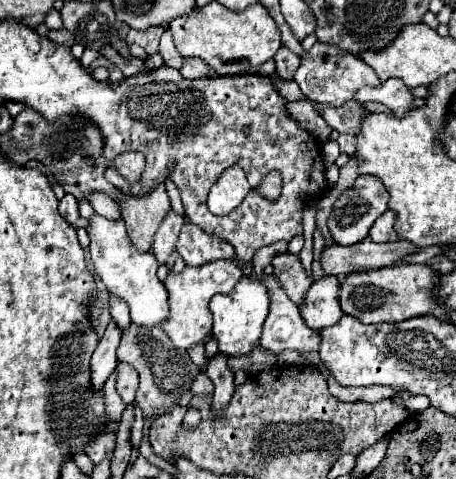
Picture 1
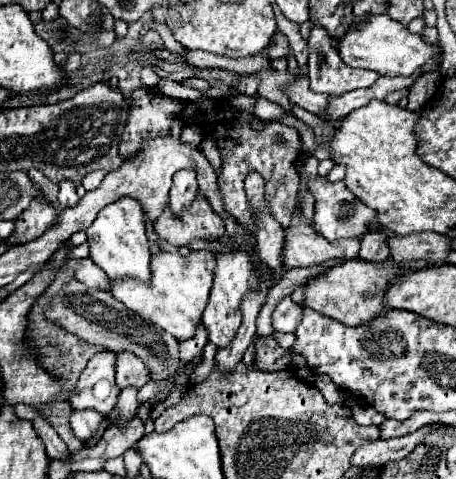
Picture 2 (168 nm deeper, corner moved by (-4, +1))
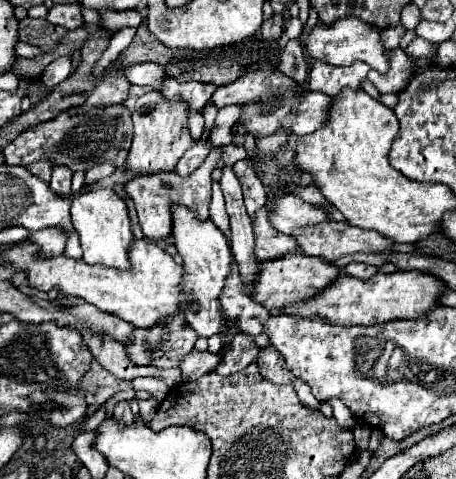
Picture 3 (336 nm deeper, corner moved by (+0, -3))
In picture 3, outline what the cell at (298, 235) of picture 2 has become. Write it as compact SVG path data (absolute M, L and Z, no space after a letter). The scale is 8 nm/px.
M262 208L256 214L254 220L254 254L258 254L258 258L262 260L274 260L280 258L286 252L298 252L298 244L294 238L274 230L274 226L268 220L270 208Z

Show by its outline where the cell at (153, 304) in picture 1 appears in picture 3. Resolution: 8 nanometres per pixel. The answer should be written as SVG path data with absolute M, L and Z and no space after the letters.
M94 188L74 198L72 202L72 224L80 234L82 256L88 264L102 264L110 268L130 268L128 246L134 242L130 230L130 218L126 202L112 188Z

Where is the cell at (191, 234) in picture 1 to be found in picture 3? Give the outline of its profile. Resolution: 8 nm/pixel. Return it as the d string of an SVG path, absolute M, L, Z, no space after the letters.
M222 148L212 150L212 154L204 160L204 164L194 170L194 174L186 178L178 178L176 172L162 172L162 174L146 174L138 178L130 178L124 184L126 196L134 200L136 212L138 212L138 222L146 238L150 240L162 240L170 236L172 232L172 206L174 204L184 204L190 210L196 210L200 218L208 218L208 204L210 204L210 172L216 168L218 160L222 158Z

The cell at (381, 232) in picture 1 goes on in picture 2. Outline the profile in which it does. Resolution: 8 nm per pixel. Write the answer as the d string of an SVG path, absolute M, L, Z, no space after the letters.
M382 228L368 232L362 238L362 248L360 248L360 258L362 260L372 260L372 262L382 262L390 256L390 250L386 250L386 242L382 242L382 238L386 238L386 232Z

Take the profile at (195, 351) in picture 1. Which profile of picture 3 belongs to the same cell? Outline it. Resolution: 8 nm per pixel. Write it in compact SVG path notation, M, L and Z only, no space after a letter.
M178 312L170 318L168 324L158 322L158 326L150 328L134 328L134 334L130 334L130 342L126 342L126 354L130 362L136 362L136 366L156 366L156 368L174 368L180 364L182 356L186 356L196 342L196 334L192 326L186 322L184 314Z

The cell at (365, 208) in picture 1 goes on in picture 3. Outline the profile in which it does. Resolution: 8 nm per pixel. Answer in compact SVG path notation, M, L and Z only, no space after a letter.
M276 198L270 204L270 222L282 234L292 234L304 224L314 224L326 218L326 212L306 204L302 198Z

